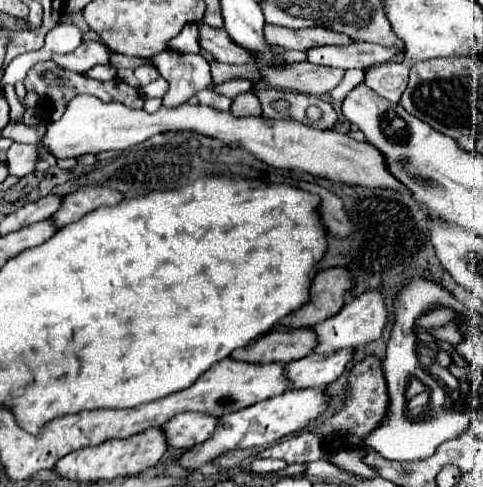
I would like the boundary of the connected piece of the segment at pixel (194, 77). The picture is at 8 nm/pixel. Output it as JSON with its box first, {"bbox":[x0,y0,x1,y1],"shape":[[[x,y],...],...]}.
{"bbox":[151,48,213,106],"shape":[[[167,48],[151,60],[169,82],[169,92],[163,96],[165,106],[179,106],[195,92],[213,84],[209,62],[201,54],[179,54]]]}

